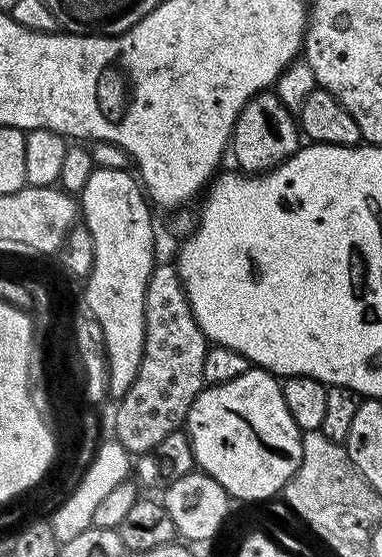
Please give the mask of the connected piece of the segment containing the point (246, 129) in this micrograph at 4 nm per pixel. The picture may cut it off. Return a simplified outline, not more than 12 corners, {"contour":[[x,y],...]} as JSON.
{"contour":[[276,92],[239,111],[231,157],[260,175],[299,148],[299,125]]}

